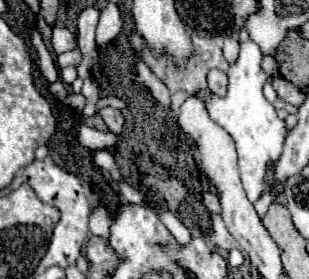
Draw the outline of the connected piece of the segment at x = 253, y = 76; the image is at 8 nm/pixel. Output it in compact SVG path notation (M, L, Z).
M242 41L240 43L240 57L234 65L228 69L228 93L226 97L212 95L210 101L206 101L210 117L232 135L236 149L238 149L238 167L242 177L242 187L250 201L256 201L264 189L264 175L266 175L266 163L276 161L282 153L282 143L286 137L284 121L278 119L274 107L264 99L262 87L266 83L266 73L260 67L262 53L254 41Z

